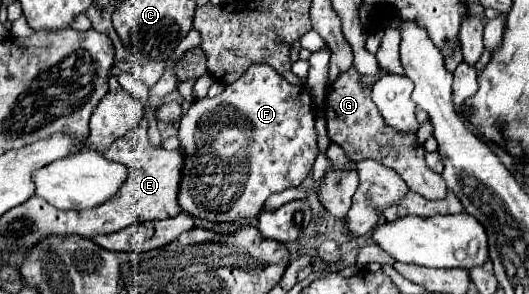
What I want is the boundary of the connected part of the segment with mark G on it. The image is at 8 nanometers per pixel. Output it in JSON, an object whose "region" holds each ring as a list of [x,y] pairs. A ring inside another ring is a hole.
{"region":[[[351,68],[339,78],[339,82],[333,82],[329,86],[325,116],[329,140],[333,144],[339,144],[345,150],[345,154],[355,162],[371,158],[393,168],[405,180],[407,188],[411,192],[421,194],[425,200],[443,200],[447,196],[445,180],[441,178],[441,174],[435,174],[425,166],[425,150],[413,150],[415,136],[393,134],[393,130],[389,130],[385,122],[381,122],[381,114],[377,114],[377,108],[371,100],[371,90],[359,82],[357,70]]]}

